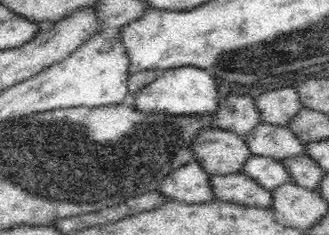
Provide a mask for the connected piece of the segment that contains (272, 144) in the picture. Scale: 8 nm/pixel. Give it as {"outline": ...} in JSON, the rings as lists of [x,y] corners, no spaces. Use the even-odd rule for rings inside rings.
{"outline":[[[261,122],[252,133],[246,135],[245,140],[252,156],[271,157],[282,162],[305,154],[305,142],[301,142],[288,127]]]}

